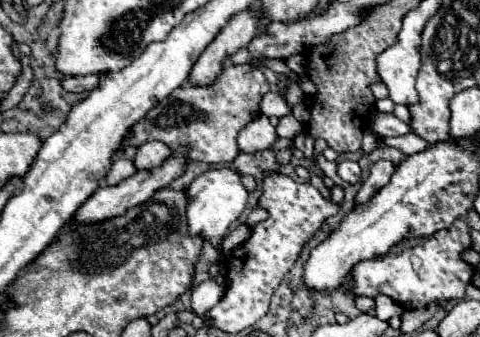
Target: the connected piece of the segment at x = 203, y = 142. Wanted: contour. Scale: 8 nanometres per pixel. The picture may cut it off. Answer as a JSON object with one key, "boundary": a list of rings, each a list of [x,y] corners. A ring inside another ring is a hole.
{"boundary":[[[247,64],[225,68],[211,86],[197,86],[187,80],[125,134],[121,150],[127,146],[141,146],[149,140],[161,140],[165,144],[175,144],[175,148],[189,144],[189,160],[201,160],[207,164],[231,162],[239,154],[239,130],[259,116],[259,102],[267,92],[269,84],[263,72]]]}

